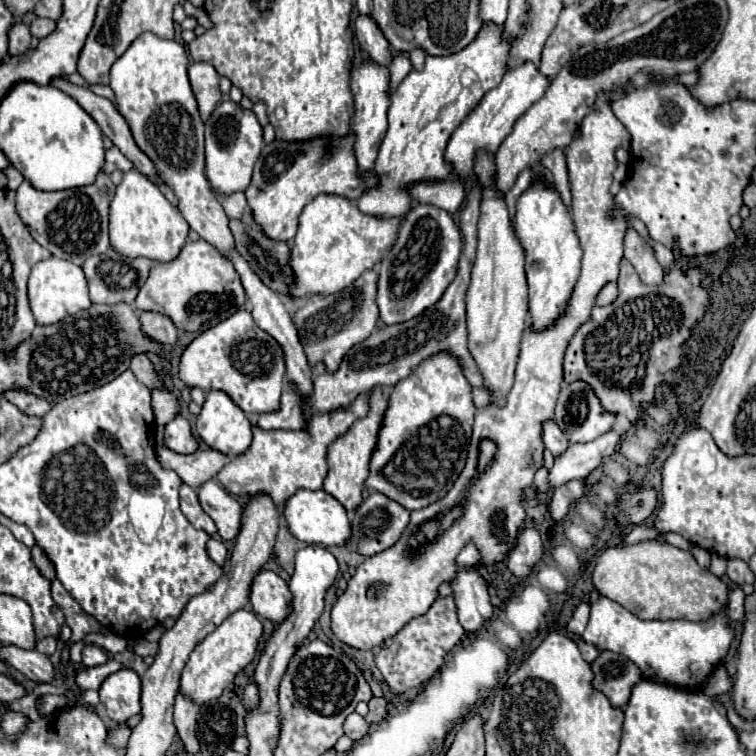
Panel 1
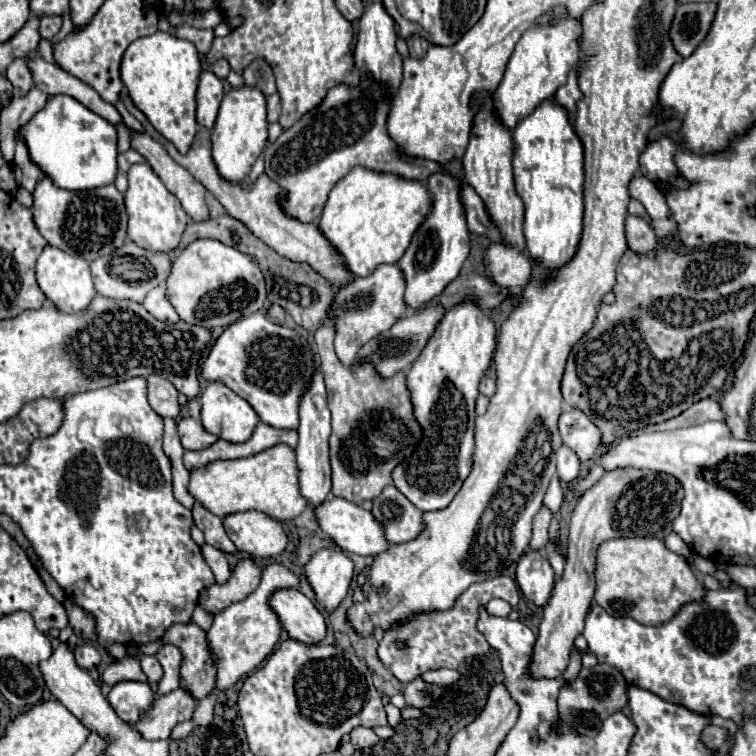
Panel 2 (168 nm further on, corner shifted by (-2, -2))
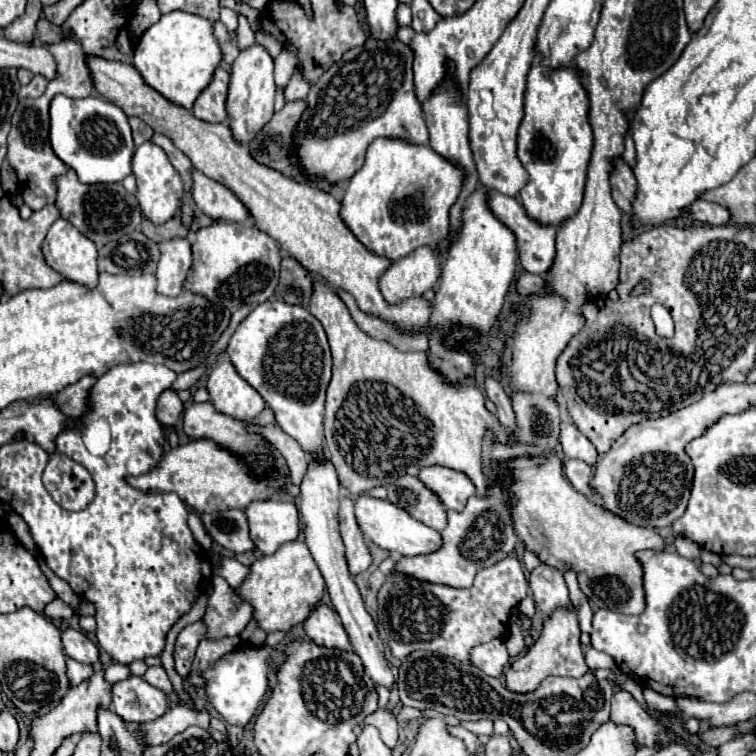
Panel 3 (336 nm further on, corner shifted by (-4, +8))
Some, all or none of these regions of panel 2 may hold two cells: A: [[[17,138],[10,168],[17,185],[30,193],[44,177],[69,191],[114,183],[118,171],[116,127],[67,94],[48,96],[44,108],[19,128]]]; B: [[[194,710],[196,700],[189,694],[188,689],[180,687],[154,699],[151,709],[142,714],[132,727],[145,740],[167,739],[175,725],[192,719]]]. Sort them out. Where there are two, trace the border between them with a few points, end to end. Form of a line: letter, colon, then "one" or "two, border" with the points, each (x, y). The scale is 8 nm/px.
A: two, border (18, 141), (24, 145), (28, 158), (44, 176)
B: one

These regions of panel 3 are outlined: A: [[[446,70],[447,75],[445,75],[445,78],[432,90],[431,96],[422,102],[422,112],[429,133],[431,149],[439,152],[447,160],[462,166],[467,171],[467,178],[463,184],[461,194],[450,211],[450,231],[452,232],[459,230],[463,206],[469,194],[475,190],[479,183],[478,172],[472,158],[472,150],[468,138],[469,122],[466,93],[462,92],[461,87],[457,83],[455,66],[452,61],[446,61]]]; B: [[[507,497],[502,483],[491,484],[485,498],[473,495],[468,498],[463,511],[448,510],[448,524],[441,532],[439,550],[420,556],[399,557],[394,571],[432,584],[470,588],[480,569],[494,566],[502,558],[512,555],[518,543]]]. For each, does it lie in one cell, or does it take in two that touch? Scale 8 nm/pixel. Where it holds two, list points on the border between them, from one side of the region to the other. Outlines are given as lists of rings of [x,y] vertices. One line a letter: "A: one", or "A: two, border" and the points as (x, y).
A: one
B: one

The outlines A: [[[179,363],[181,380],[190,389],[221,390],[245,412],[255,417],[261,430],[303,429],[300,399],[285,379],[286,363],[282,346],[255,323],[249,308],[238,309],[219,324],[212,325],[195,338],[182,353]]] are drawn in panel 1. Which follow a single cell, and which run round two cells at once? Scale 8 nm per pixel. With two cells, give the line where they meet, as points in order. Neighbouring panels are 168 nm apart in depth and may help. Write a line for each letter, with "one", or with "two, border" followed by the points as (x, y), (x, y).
A: two, border (287, 384), (282, 390), (279, 407), (276, 411), (260, 413), (254, 416)

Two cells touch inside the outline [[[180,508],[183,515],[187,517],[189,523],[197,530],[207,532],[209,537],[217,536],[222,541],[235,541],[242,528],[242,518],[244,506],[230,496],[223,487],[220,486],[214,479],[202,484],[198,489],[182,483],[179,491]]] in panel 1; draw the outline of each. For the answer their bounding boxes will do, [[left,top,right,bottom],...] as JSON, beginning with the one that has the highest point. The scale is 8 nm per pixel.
[[198,479,244,542],[179,483,218,537]]

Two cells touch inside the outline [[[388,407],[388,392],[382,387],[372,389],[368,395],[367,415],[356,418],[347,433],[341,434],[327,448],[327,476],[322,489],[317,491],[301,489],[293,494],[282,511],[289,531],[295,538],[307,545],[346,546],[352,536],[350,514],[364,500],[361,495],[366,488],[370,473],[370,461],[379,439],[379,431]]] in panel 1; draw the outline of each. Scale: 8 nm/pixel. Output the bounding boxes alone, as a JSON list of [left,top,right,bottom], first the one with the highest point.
[[322,387,388,514],[282,489,352,546]]

